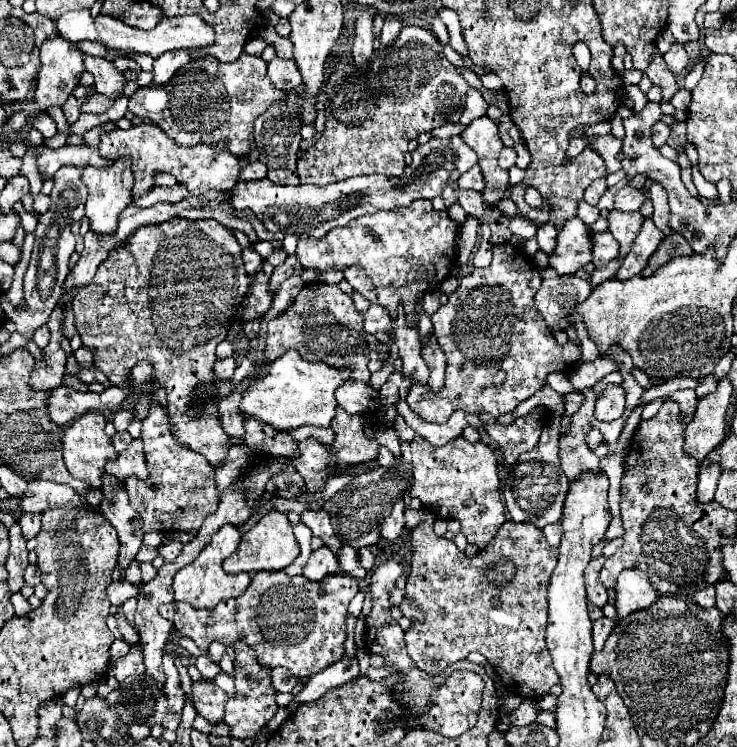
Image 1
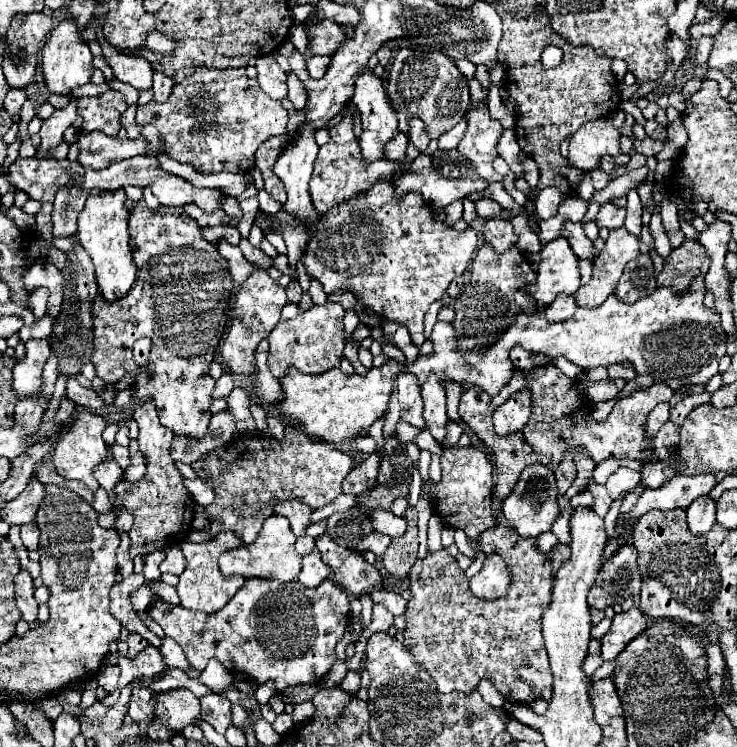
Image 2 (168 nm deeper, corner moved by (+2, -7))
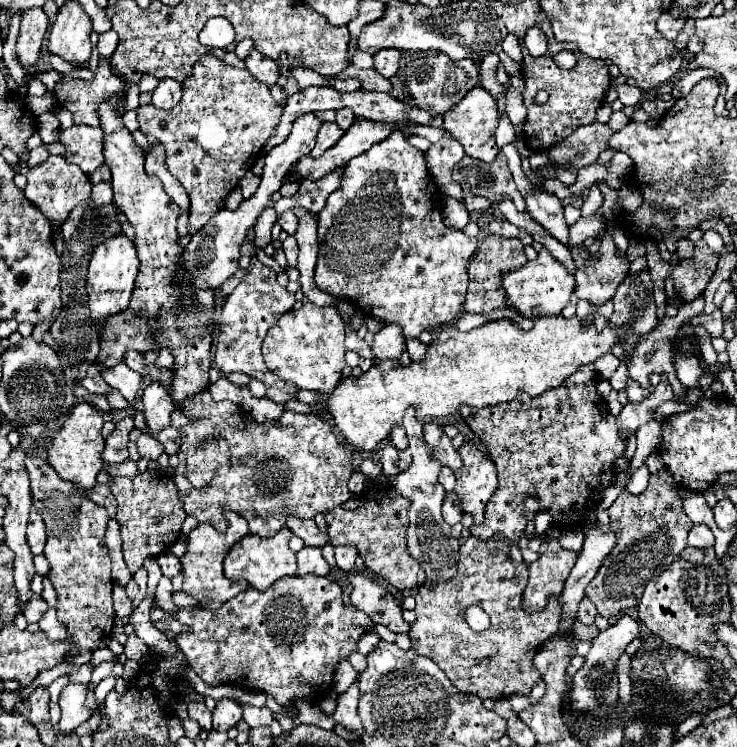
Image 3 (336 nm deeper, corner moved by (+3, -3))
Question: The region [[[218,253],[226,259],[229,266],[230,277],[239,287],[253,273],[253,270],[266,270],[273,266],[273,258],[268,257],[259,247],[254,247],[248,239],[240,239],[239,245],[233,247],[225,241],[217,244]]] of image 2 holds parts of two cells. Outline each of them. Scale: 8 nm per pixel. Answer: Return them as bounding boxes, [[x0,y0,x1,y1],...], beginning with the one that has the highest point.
[[238,238,274,270],[217,240,258,287]]

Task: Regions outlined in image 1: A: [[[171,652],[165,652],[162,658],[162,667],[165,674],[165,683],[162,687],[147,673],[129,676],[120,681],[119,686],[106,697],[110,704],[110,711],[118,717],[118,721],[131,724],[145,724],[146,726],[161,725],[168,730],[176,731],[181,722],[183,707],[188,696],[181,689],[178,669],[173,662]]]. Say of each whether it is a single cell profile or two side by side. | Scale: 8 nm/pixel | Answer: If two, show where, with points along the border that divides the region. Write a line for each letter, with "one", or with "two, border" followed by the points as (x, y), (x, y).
A: one

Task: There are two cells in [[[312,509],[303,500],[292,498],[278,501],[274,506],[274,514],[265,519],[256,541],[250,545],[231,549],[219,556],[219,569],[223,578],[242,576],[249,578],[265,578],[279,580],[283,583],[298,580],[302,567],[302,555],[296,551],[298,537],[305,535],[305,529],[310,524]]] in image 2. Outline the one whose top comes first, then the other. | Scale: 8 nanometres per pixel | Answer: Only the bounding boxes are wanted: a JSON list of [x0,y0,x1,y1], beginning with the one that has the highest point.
[[274,498,311,538],[219,515,302,583]]

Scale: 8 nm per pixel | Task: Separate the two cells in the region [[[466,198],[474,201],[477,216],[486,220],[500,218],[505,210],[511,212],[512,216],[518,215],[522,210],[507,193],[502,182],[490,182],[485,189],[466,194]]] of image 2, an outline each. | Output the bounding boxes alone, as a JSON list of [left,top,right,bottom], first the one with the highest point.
[[466,182,522,216],[474,199,505,220]]

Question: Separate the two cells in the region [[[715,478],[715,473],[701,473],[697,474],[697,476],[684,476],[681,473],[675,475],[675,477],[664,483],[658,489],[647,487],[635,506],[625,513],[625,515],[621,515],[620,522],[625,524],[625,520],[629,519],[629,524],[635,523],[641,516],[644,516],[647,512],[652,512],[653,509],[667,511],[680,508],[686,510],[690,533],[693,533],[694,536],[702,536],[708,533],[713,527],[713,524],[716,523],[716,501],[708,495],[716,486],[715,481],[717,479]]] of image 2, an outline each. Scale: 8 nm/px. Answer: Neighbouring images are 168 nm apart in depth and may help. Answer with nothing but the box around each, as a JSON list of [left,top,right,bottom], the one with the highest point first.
[[620,473,716,524],[686,495,716,536]]

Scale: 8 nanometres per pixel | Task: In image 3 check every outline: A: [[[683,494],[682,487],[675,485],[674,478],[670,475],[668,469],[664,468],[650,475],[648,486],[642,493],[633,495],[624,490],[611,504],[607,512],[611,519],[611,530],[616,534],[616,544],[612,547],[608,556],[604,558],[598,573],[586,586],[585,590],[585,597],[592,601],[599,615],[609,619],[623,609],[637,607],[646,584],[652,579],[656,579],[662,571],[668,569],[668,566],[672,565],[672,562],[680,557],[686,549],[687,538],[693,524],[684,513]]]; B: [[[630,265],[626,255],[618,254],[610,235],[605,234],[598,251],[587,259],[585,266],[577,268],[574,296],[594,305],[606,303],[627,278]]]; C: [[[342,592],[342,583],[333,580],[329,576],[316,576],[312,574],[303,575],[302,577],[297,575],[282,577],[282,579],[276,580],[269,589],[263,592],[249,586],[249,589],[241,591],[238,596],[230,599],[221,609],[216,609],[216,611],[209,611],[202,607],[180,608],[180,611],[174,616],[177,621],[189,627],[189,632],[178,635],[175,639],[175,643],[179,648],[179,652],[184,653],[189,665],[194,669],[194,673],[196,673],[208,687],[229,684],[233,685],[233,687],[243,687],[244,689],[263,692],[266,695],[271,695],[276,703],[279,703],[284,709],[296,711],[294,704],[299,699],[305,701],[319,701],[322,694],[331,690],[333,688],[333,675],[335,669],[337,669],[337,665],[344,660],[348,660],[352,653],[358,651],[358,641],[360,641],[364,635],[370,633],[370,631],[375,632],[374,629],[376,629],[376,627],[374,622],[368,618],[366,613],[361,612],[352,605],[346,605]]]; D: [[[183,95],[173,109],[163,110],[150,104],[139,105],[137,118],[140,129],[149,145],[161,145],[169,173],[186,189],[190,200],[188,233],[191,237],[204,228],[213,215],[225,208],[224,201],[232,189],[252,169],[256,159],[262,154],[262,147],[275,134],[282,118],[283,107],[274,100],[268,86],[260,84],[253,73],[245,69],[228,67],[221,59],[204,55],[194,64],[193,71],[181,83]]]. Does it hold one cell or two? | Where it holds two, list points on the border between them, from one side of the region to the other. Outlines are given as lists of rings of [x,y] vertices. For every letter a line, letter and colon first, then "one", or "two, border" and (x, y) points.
A: one
B: one
C: one
D: one

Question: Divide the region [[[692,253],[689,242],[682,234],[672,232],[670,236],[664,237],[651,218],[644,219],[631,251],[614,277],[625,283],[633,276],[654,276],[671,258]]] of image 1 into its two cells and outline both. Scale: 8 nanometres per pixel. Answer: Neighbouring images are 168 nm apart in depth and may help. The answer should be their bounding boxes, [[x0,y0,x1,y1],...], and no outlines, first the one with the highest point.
[[614,218,663,283],[641,232,693,276]]

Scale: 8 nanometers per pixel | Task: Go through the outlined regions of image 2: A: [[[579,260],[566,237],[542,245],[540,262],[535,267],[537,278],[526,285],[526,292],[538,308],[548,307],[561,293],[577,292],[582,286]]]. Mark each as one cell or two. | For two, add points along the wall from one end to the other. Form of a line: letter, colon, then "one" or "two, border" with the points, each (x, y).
A: one

